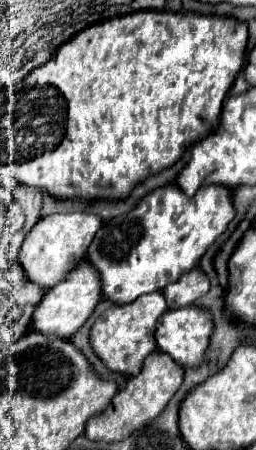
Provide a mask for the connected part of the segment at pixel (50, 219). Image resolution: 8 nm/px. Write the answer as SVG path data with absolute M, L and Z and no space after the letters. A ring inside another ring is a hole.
M89 212L51 214L41 218L25 236L19 250L19 262L25 270L25 276L41 288L51 288L55 286L55 282L61 282L69 270L73 270L81 260L85 260L87 246L91 244L91 238L99 230L99 226L101 218Z

